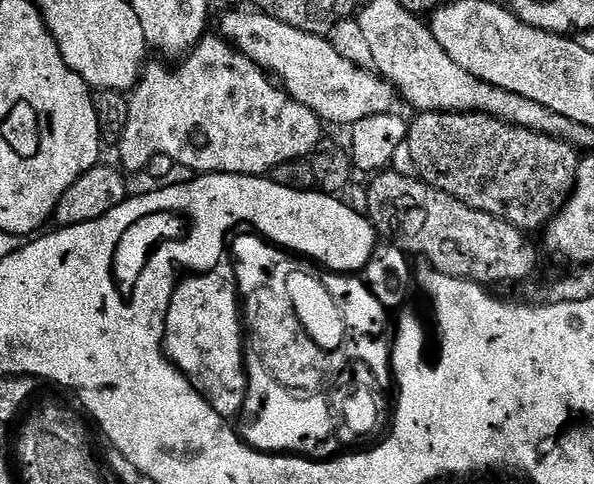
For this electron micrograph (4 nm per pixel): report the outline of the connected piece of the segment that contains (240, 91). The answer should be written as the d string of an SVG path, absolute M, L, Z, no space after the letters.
M207 35L202 38L201 43L196 46L191 53L186 54L177 62L173 69L170 65L147 64L139 82L134 86L129 94L130 111L128 113L128 123L122 129L122 135L117 142L118 157L121 168L127 174L142 173L147 163L156 155L168 155L173 159L174 164L182 165L185 169L191 169L195 175L205 175L207 173L239 173L242 177L261 177L269 174L269 169L274 169L277 165L282 165L285 161L298 161L301 157L309 158L315 152L319 142L323 140L323 122L308 107L304 107L295 97L291 97L285 89L279 87L252 59L245 57L239 49L235 49L225 37L221 35Z

